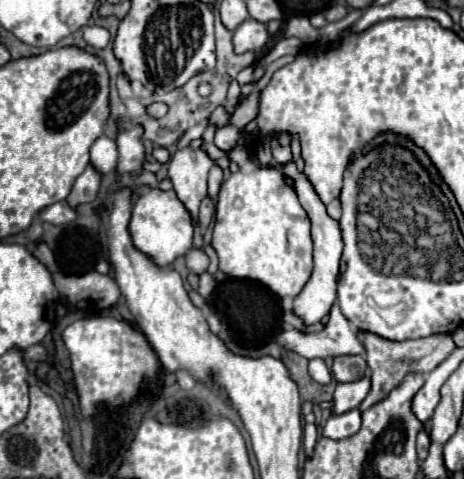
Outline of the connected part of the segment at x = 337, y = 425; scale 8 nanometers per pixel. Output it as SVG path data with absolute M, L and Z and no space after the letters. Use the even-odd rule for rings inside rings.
M356 408L356 410L350 410L346 414L340 414L340 416L330 416L322 434L326 438L332 438L332 440L350 438L360 430L360 424L362 424L362 418L360 418L360 410Z

